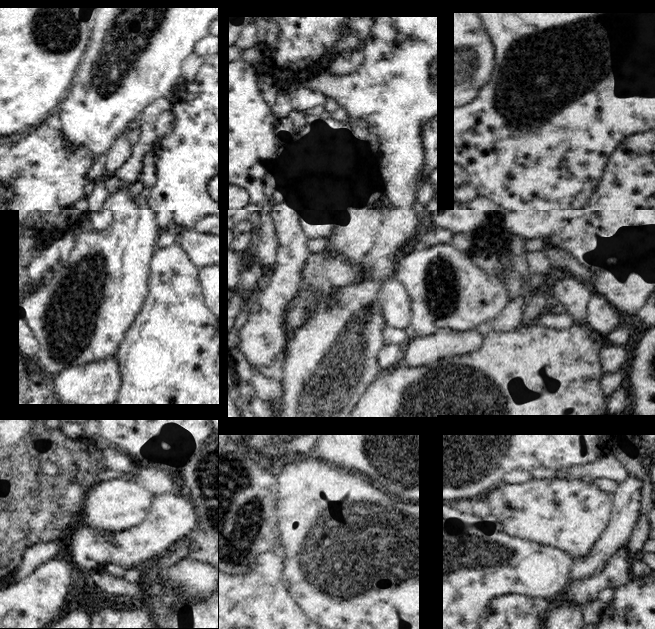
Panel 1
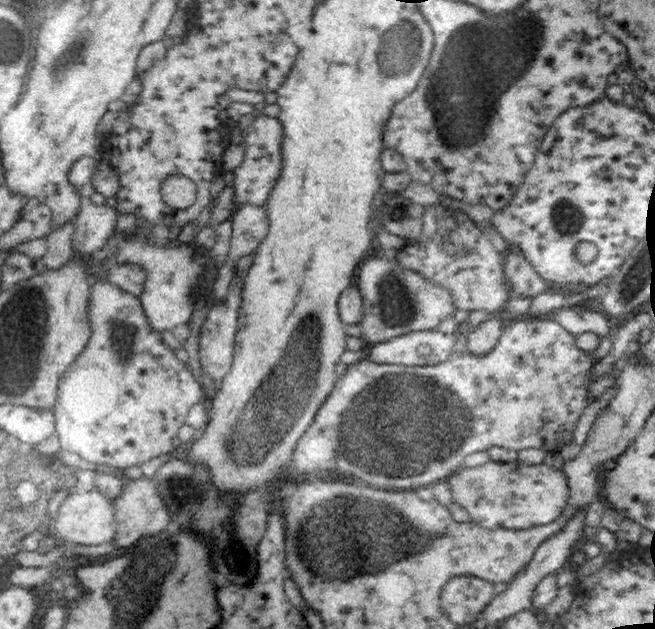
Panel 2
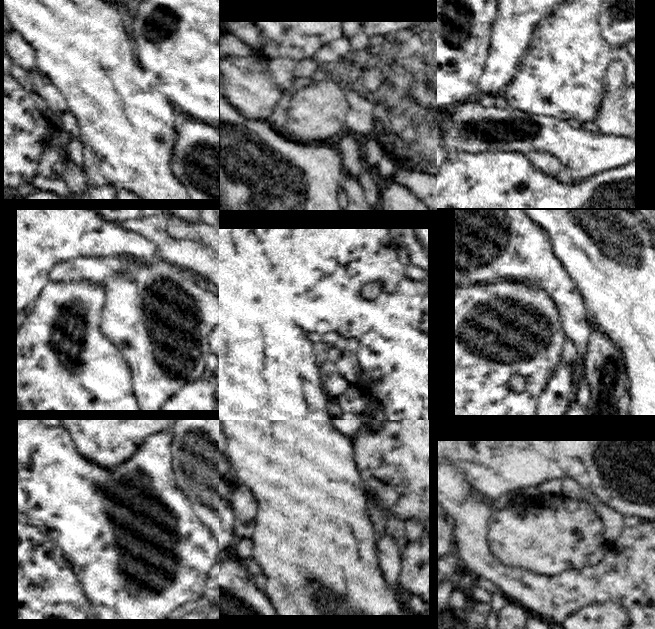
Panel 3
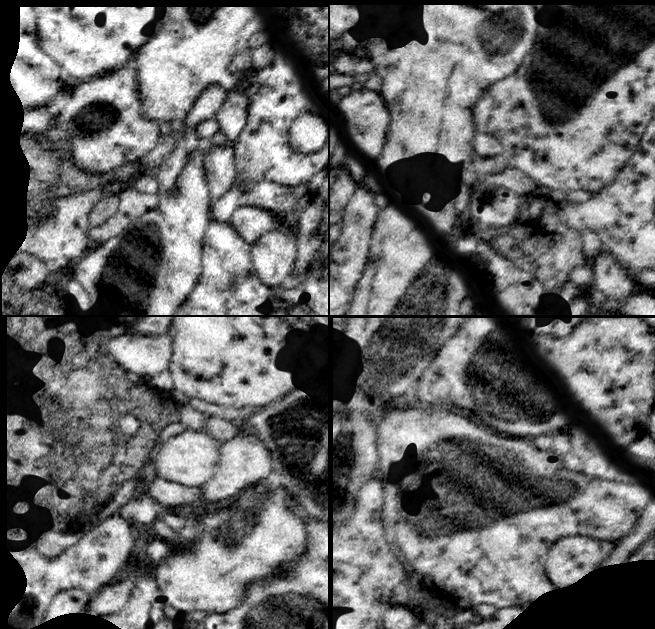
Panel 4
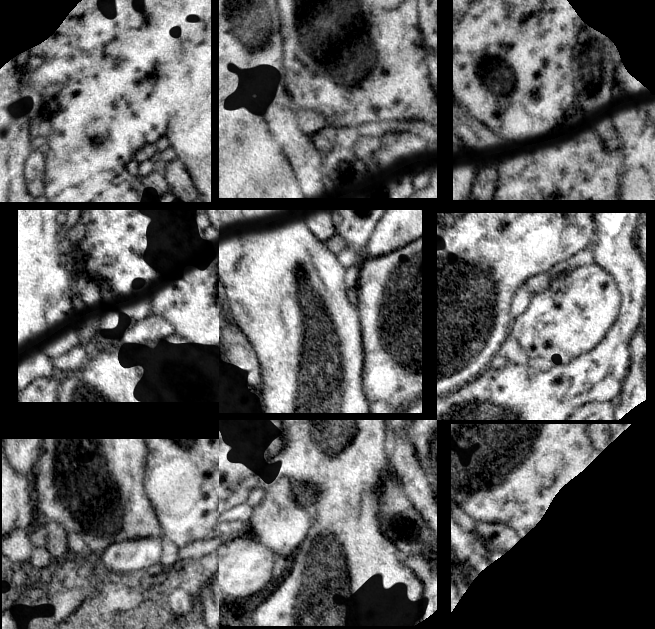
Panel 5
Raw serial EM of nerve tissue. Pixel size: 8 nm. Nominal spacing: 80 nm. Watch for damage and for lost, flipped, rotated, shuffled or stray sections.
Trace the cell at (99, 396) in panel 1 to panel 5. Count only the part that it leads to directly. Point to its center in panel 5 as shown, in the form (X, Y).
(123, 557)

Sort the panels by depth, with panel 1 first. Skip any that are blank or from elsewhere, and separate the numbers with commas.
1, 4, 2, 5, 3

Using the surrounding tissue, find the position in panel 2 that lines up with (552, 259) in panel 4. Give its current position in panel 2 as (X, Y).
(467, 270)

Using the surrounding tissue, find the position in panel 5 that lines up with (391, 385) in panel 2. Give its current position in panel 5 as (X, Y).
(401, 275)

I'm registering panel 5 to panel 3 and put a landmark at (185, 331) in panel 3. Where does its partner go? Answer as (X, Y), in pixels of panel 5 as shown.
(82, 501)

